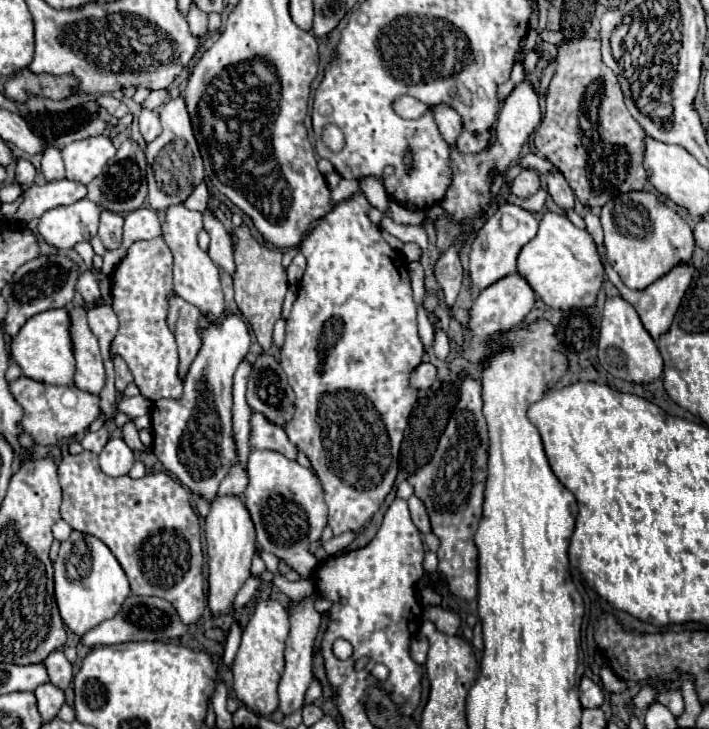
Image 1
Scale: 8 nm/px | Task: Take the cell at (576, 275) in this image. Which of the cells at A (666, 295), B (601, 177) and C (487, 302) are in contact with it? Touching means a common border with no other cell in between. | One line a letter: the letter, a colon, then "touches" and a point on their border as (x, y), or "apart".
A: touches (604, 269)
B: apart
C: touches (528, 283)

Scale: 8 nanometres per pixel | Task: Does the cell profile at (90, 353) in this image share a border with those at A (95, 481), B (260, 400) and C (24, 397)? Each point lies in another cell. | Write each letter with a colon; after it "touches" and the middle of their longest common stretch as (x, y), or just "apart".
A: apart
B: apart
C: touches (84, 390)

